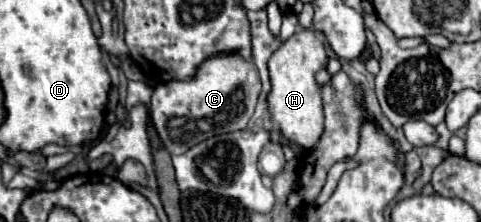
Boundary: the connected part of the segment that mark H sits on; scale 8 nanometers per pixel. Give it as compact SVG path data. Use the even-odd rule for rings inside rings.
M315 30L295 32L281 48L277 48L269 60L271 94L267 98L273 120L279 124L285 138L301 148L313 148L323 134L323 96L315 74L327 66L329 56L325 52L327 42Z

